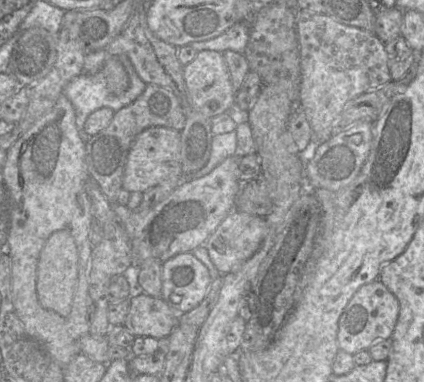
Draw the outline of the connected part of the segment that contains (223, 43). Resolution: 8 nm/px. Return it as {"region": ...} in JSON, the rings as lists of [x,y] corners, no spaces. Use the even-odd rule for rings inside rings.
{"region":[[[237,22],[224,33],[213,39],[193,42],[189,45],[197,52],[214,50],[222,53],[226,50],[232,50],[240,54],[245,54],[249,36],[250,26],[245,22]]]}

